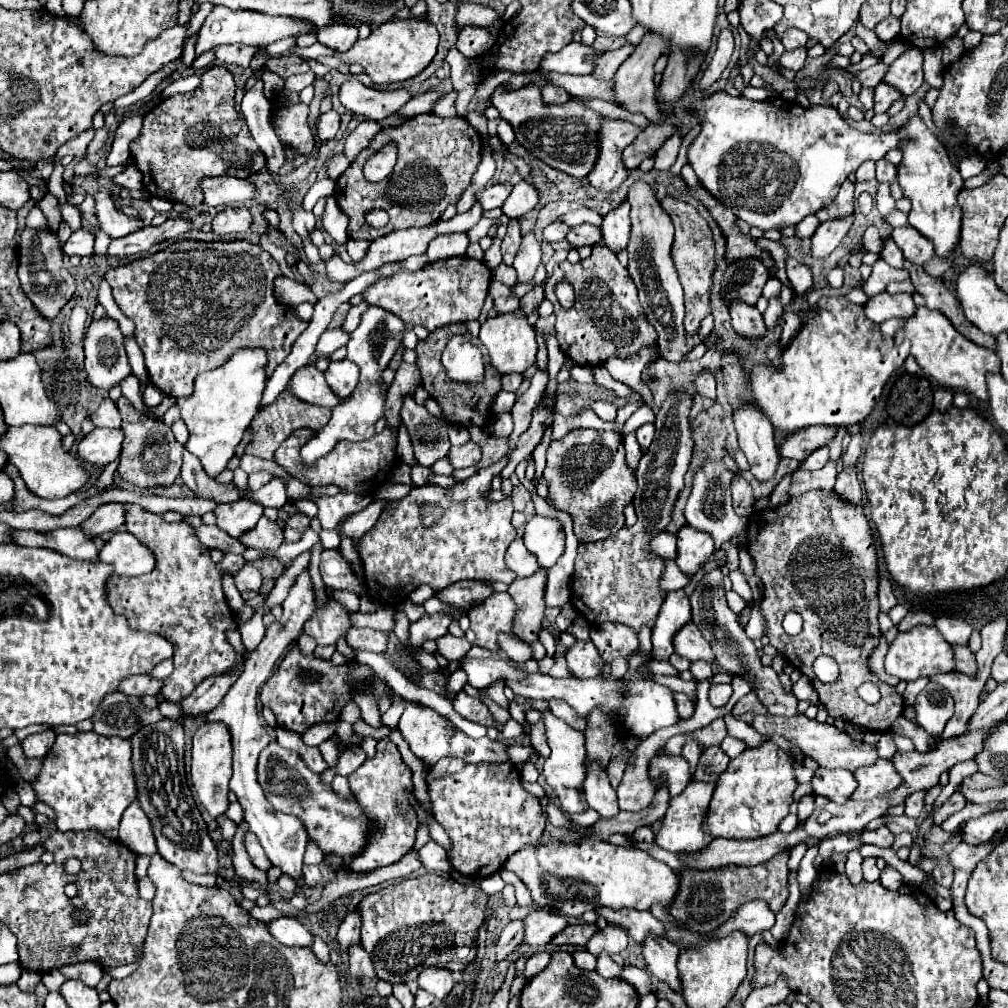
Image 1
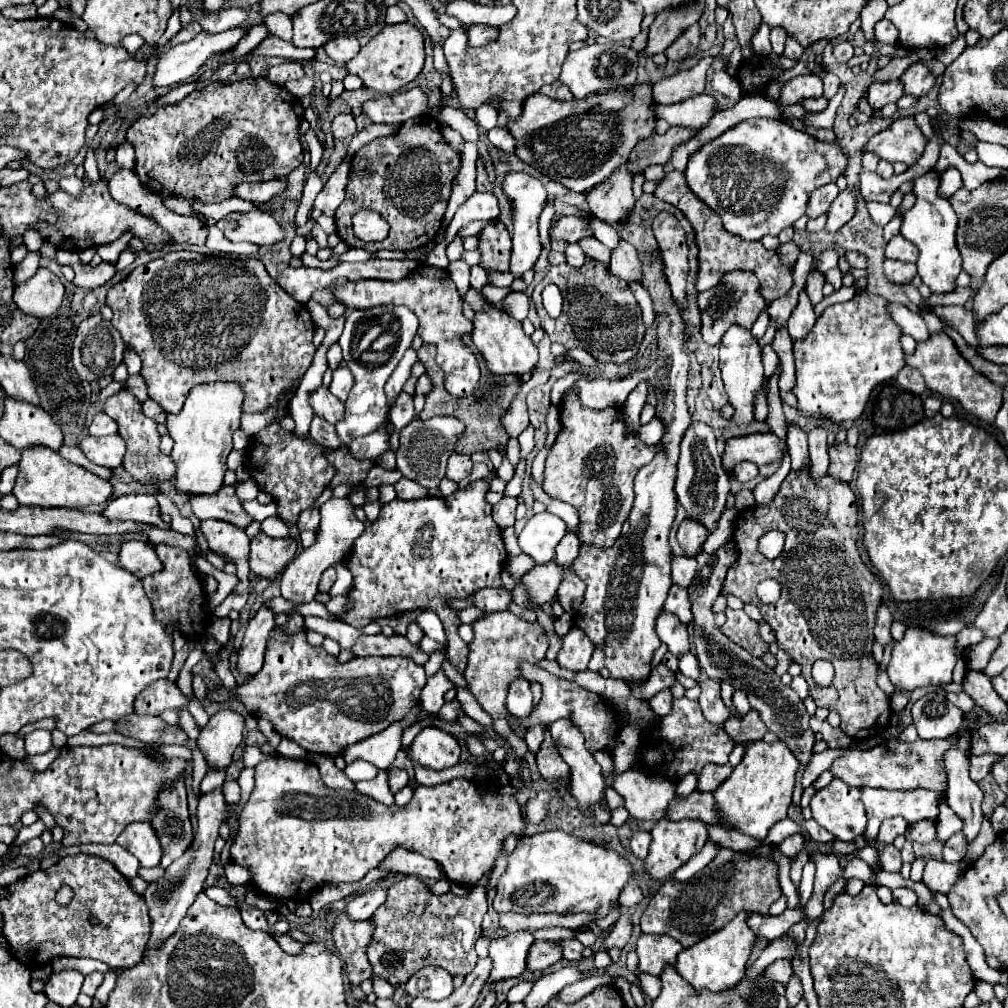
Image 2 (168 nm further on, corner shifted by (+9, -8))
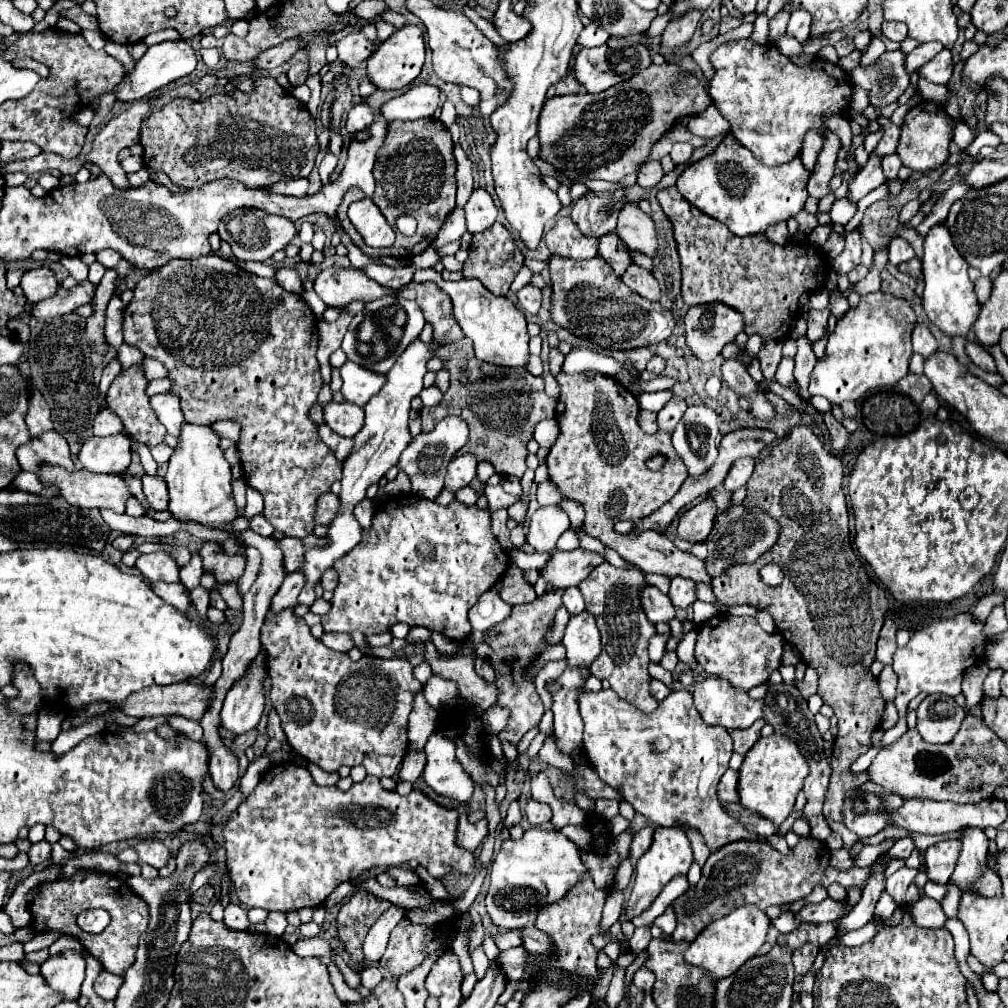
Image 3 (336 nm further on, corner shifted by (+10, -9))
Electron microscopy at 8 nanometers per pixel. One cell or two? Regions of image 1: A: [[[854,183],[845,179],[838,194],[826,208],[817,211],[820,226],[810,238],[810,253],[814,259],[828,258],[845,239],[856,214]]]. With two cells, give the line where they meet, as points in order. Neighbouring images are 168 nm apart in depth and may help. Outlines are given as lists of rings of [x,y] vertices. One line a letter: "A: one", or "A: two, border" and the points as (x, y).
A: two, border (854, 215), (828, 219), (820, 223)

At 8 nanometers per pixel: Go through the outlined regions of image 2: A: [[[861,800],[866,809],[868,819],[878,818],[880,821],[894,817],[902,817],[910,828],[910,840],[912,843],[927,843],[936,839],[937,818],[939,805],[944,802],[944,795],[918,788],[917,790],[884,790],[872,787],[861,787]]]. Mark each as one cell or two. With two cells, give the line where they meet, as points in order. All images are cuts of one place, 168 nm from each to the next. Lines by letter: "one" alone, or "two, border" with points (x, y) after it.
A: two, border (936, 821), (922, 819), (909, 825)

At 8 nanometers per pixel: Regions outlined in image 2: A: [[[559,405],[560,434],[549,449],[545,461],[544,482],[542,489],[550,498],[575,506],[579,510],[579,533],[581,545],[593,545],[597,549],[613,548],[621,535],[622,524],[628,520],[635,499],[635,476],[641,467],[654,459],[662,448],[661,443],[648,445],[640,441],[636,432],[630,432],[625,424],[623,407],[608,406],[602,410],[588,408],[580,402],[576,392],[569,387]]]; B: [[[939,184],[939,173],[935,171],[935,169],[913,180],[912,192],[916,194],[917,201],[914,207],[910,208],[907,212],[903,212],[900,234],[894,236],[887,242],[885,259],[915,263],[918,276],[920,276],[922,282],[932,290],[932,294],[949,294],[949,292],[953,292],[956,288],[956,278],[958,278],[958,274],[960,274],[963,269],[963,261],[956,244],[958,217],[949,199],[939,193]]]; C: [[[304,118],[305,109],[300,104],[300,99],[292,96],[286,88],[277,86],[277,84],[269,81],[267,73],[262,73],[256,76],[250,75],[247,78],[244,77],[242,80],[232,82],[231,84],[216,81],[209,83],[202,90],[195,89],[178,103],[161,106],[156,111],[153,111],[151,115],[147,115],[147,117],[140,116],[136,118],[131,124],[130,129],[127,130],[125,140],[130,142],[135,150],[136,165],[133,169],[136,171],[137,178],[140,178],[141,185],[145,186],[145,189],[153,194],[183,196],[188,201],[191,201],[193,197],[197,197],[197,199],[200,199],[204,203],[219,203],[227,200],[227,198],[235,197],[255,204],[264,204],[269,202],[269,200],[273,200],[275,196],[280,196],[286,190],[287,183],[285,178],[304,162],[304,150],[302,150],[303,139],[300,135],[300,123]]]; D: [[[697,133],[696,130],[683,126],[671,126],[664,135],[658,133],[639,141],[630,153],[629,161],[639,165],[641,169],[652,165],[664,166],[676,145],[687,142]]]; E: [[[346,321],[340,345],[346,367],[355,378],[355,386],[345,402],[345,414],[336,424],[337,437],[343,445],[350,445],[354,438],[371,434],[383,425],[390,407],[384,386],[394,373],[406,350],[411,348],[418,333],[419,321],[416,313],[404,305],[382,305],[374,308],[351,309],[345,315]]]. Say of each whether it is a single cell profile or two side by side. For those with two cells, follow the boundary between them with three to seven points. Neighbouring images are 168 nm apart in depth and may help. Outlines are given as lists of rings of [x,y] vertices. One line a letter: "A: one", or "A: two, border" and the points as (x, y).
A: one
B: two, border (900, 234), (917, 249), (918, 254), (915, 262)
C: two, border (284, 179), (275, 178), (264, 181), (242, 182), (232, 192), (233, 196)
D: one
E: one

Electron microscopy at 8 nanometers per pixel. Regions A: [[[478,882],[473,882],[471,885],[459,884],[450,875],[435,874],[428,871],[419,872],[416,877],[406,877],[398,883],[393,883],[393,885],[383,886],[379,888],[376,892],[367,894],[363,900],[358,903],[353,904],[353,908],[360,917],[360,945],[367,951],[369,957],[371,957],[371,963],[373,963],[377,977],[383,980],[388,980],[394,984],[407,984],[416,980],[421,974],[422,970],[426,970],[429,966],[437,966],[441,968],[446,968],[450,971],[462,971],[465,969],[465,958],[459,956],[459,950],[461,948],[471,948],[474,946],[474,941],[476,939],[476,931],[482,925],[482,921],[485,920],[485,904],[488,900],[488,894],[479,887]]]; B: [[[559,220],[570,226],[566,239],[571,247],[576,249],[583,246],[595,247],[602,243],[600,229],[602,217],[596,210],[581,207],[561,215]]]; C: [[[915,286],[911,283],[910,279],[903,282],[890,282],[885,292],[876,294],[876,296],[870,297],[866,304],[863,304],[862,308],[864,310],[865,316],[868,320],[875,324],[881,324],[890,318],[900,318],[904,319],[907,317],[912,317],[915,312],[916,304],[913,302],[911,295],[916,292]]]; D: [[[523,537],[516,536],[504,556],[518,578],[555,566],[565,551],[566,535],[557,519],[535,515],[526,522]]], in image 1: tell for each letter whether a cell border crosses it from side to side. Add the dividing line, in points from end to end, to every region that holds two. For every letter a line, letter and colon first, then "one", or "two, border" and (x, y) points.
A: one
B: two, border (570, 227), (584, 221), (596, 224), (599, 227)
C: two, border (885, 291), (898, 293), (911, 294)
D: two, border (522, 538), (522, 542), (536, 558), (537, 565), (540, 568)

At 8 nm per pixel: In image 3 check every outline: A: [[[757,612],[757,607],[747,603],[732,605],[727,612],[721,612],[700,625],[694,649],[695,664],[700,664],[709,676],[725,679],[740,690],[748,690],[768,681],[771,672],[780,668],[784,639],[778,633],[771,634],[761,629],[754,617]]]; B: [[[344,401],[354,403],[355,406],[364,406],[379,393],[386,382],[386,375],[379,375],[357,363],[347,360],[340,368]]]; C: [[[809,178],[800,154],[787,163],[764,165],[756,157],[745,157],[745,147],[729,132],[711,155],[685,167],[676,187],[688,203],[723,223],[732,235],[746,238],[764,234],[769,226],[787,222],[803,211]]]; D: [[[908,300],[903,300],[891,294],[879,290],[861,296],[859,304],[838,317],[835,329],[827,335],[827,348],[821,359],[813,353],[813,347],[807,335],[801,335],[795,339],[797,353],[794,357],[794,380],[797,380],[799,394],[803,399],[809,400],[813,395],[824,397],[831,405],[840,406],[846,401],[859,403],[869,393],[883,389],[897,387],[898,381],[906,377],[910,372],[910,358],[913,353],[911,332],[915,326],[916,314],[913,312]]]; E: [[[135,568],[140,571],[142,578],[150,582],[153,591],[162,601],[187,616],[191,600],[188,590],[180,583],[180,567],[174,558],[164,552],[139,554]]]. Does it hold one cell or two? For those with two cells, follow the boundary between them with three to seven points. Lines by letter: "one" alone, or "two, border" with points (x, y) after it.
A: two, border (727, 613), (739, 616), (750, 615), (753, 617)
B: one
C: one
D: two, border (818, 359), (810, 373), (807, 384), (807, 391), (812, 395)
E: two, border (179, 582), (158, 581), (151, 584)

